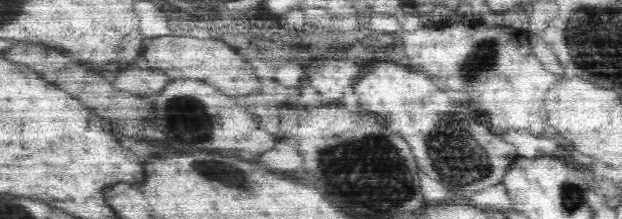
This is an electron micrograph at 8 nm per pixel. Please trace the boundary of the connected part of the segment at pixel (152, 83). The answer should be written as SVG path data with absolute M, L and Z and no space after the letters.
M124 70L112 82L114 90L132 94L132 96L150 96L158 94L166 86L166 76L150 70Z

